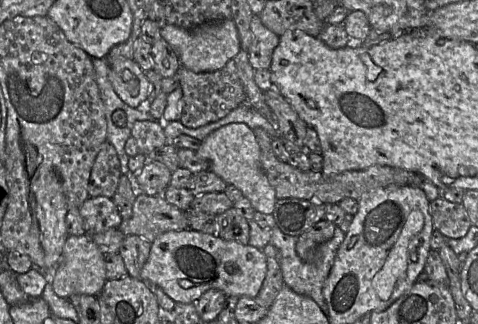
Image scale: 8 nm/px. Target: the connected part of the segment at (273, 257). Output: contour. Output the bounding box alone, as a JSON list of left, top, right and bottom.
[254,244,284,308]

